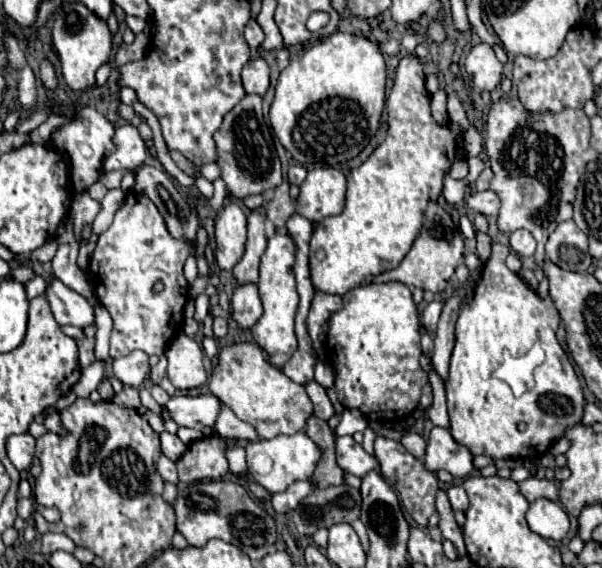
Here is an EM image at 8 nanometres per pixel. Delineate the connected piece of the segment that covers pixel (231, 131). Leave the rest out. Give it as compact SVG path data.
M247 94L223 120L221 128L215 132L215 142L219 150L217 164L221 166L221 178L227 182L227 190L235 198L245 198L249 194L261 194L263 190L273 190L281 184L281 164L275 152L275 144L267 124L261 114L261 96Z

